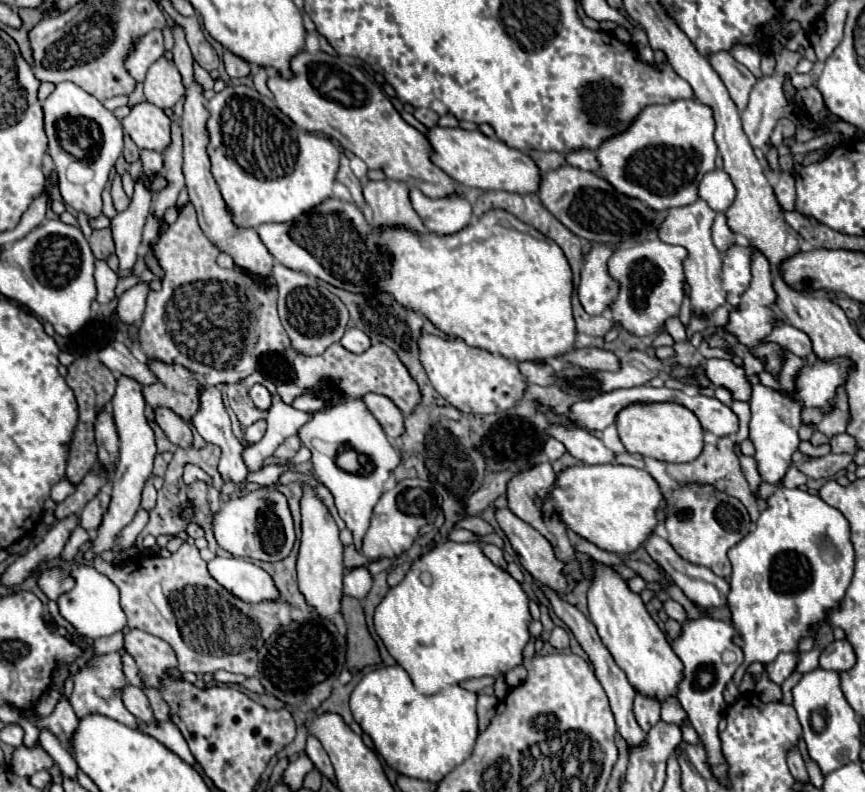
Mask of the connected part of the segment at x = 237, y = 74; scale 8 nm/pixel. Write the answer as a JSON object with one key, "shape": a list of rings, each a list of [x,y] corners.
{"shape":[[[225,52],[223,64],[225,64],[225,70],[227,70],[229,78],[245,78],[245,76],[251,74],[251,66],[231,52]]]}

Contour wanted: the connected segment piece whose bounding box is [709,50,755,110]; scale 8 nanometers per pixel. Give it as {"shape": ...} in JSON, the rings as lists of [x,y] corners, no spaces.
{"shape":[[[725,50],[709,54],[709,62],[711,62],[713,70],[725,82],[725,86],[727,86],[735,106],[739,110],[743,110],[747,106],[751,86],[755,84],[755,76],[743,64],[739,64],[729,52],[725,52]]]}

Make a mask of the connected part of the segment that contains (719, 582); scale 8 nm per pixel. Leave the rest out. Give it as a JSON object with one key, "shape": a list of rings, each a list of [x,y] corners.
{"shape":[[[657,534],[649,536],[649,540],[647,540],[647,544],[645,544],[645,550],[647,550],[649,556],[669,574],[669,578],[685,592],[685,596],[687,596],[693,604],[697,604],[697,606],[701,606],[701,608],[719,608],[719,606],[727,606],[729,582],[727,582],[725,578],[715,576],[709,568],[695,566],[695,564],[683,560],[683,558],[673,550],[673,546],[671,546],[667,540],[659,538]]]}

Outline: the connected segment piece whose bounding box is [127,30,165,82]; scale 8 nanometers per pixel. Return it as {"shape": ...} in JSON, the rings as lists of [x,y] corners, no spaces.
{"shape":[[[151,30],[139,44],[135,44],[131,56],[127,58],[127,70],[137,82],[145,80],[145,74],[149,66],[163,56],[163,32],[161,30]]]}

